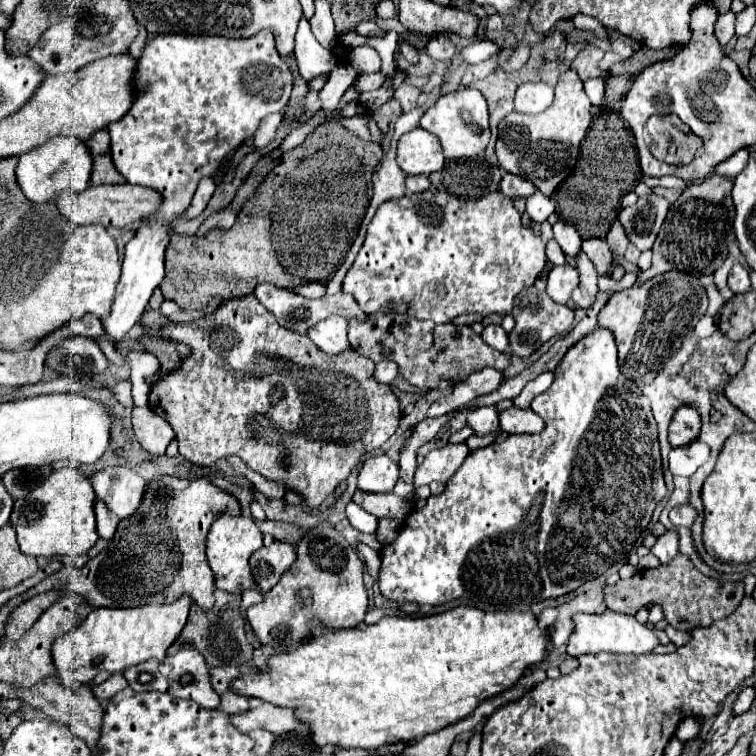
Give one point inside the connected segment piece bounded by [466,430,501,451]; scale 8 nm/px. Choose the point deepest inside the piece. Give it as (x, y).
(474, 442)

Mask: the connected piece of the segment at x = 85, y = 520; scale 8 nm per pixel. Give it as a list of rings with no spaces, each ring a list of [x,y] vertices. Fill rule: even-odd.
[[[62,468],[34,488],[28,496],[14,500],[10,524],[18,534],[18,544],[30,556],[80,556],[98,540],[94,518],[94,488],[80,470]]]

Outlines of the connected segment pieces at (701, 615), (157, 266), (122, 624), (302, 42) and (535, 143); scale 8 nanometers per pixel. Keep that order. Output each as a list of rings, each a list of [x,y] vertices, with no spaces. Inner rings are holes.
[[[678,554],[672,562],[660,564],[654,570],[638,570],[632,578],[620,580],[618,584],[608,586],[604,592],[606,606],[612,612],[620,612],[620,614],[628,614],[628,616],[634,616],[642,606],[648,606],[648,604],[662,606],[666,622],[670,624],[666,626],[664,632],[668,634],[670,642],[674,642],[676,646],[686,644],[688,630],[708,626],[708,624],[720,620],[722,616],[728,616],[736,608],[736,604],[740,604],[742,598],[744,598],[742,582],[726,582],[726,580],[708,578],[684,554]]]
[[[260,30],[252,38],[164,34],[154,36],[144,48],[138,62],[136,88],[138,98],[132,104],[132,110],[122,116],[122,120],[116,120],[108,126],[112,138],[112,160],[130,184],[158,190],[164,196],[164,204],[160,206],[160,212],[156,212],[156,220],[142,226],[126,244],[122,278],[116,288],[112,314],[102,322],[104,330],[114,338],[116,344],[140,320],[154,288],[164,278],[164,250],[168,246],[166,242],[170,236],[170,224],[176,222],[176,216],[180,216],[190,206],[200,178],[216,176],[234,150],[246,138],[254,136],[264,116],[282,112],[286,108],[292,90],[292,72],[276,52],[274,36],[268,30]]]
[[[180,596],[180,600],[172,604],[146,604],[138,608],[94,608],[86,620],[74,628],[72,632],[60,636],[52,644],[52,658],[58,670],[60,682],[66,678],[74,678],[80,684],[90,684],[90,680],[100,672],[124,672],[130,666],[136,666],[148,658],[164,660],[168,646],[178,638],[182,632],[188,610],[190,610],[190,596]],[[104,654],[104,662],[98,656]]]
[[[306,18],[300,20],[298,32],[296,32],[296,50],[294,50],[298,72],[300,76],[310,82],[320,74],[330,72],[336,66],[336,58],[330,54],[330,50],[322,48],[314,34],[310,32],[310,22]]]
[[[566,70],[558,78],[554,102],[544,112],[534,116],[512,112],[500,122],[500,136],[496,142],[500,166],[514,176],[530,180],[542,194],[552,196],[558,184],[568,178],[576,166],[580,142],[592,124],[590,108],[592,104],[584,92],[580,76],[574,70]]]

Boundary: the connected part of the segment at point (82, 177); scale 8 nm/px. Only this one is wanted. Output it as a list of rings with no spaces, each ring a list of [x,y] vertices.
[[[56,136],[50,142],[26,152],[20,156],[16,166],[16,178],[30,202],[52,202],[62,194],[82,192],[90,186],[92,174],[92,154],[84,140],[74,136]]]

